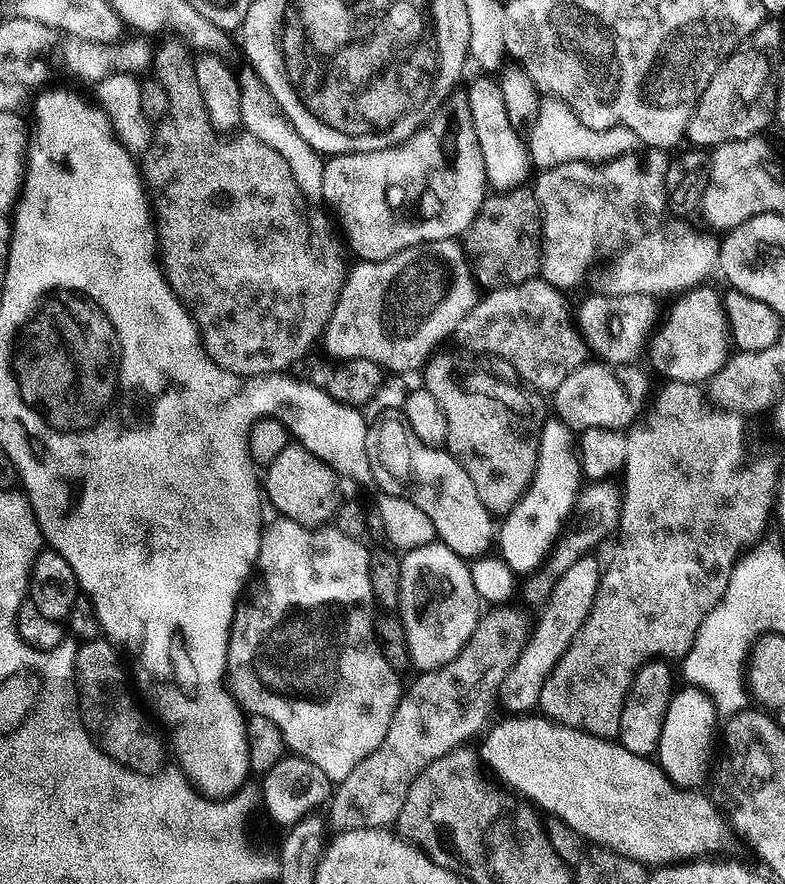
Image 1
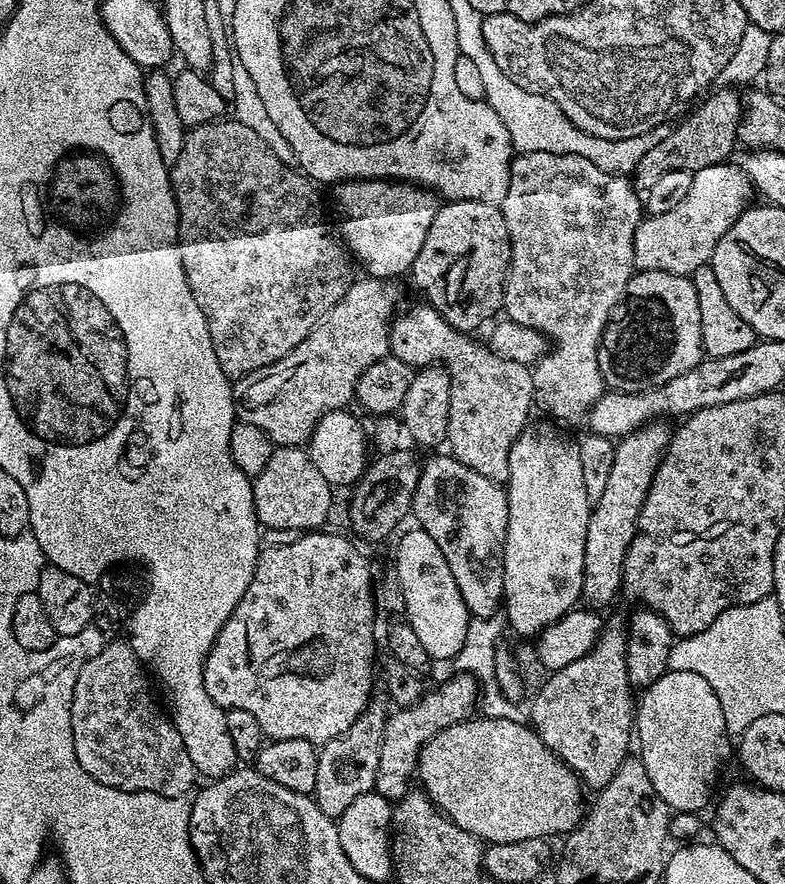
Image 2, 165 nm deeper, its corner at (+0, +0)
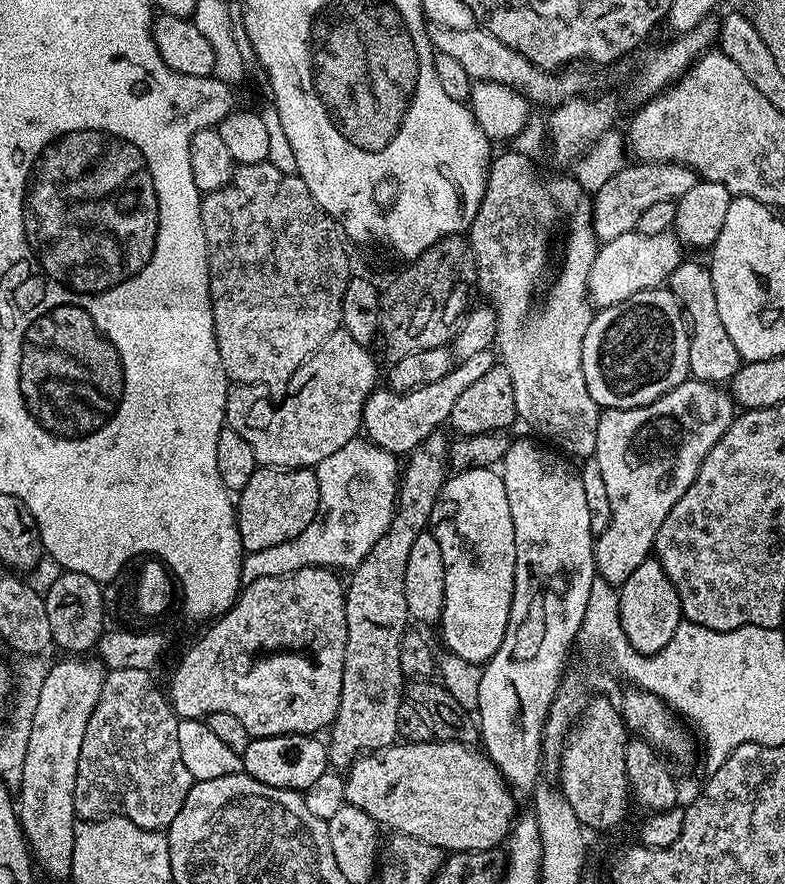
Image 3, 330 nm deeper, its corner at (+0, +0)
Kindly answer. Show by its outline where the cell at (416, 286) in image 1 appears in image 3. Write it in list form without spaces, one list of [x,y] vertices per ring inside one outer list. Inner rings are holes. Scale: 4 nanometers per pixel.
[[[346,331],[330,334],[330,338],[322,342],[320,349],[288,380],[280,404],[275,404],[268,397],[269,389],[259,384],[229,387],[224,415],[227,427],[233,428],[238,434],[242,434],[242,438],[246,438],[246,442],[250,442],[257,465],[266,468],[315,469],[322,458],[330,458],[330,454],[342,450],[346,442],[361,435],[364,407],[372,392],[378,388],[376,360],[368,352],[371,351]]]

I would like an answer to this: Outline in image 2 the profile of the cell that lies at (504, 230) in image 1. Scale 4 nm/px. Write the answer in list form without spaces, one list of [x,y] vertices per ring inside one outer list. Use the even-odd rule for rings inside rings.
[[[449,200],[437,207],[426,242],[422,242],[422,250],[412,263],[410,277],[413,286],[424,291],[423,299],[450,326],[472,334],[503,309],[504,283],[511,264],[512,247],[503,211],[497,205],[477,200]]]

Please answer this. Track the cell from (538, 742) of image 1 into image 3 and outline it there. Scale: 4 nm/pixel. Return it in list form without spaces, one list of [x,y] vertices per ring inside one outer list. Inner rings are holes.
[[[435,738],[427,740],[425,744],[415,742],[397,742],[391,744],[388,748],[380,748],[377,752],[367,752],[365,756],[360,756],[347,769],[348,777],[344,780],[344,797],[343,799],[349,804],[358,806],[362,810],[366,810],[366,814],[370,814],[376,820],[376,823],[392,832],[405,832],[414,838],[418,838],[422,842],[430,842],[430,846],[443,850],[445,853],[453,852],[486,852],[495,849],[497,846],[505,843],[506,837],[511,833],[512,825],[517,819],[516,800],[513,789],[505,780],[496,763],[494,763],[488,755],[483,751],[477,750],[475,747],[467,744],[456,744],[453,740],[437,740]]]

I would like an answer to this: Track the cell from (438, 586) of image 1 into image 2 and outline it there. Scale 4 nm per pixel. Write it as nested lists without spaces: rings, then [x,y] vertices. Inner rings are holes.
[[[412,526],[409,532],[399,533],[400,541],[396,544],[396,561],[394,567],[402,584],[403,597],[406,602],[404,616],[408,625],[418,634],[422,646],[426,646],[429,657],[433,661],[451,661],[462,650],[466,641],[470,613],[462,598],[462,590],[450,572],[450,562],[446,562],[446,554],[419,526]]]

